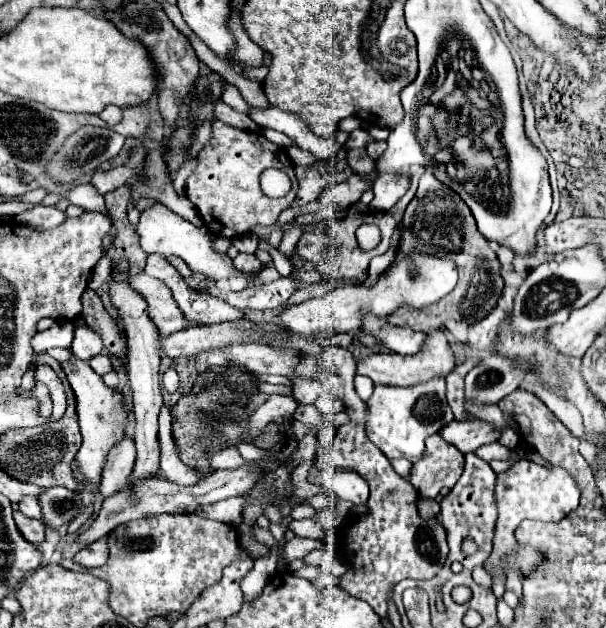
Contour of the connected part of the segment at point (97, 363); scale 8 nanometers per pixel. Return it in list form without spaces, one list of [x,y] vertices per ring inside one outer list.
[[[96,355],[96,357],[92,357],[90,361],[90,367],[98,373],[98,375],[106,375],[106,373],[110,373],[110,371],[114,371],[114,367],[112,367],[112,363],[110,363],[110,359],[108,359],[108,355]]]

